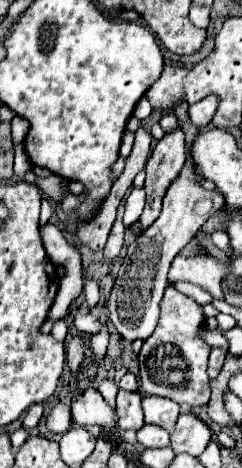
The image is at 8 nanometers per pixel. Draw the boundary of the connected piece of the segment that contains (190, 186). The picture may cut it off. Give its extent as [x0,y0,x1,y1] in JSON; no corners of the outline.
[108,158,224,342]

